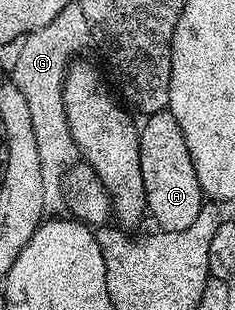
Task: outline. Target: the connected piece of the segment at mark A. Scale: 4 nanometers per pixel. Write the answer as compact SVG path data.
M169 111L152 113L142 122L139 130L139 158L141 159L141 179L145 183L145 199L147 213L156 221L158 228L165 232L185 231L193 227L193 219L203 211L205 194L197 179L197 171L193 167L193 159L189 155L189 147L185 143L185 135L181 135L181 127L177 119Z

